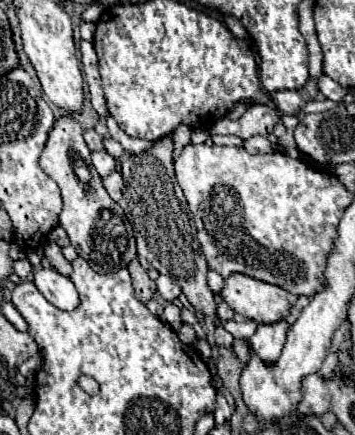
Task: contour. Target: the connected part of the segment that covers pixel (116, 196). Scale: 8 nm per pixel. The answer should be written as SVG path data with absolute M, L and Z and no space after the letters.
M112 172L108 178L104 178L104 186L106 186L106 190L108 190L108 194L110 194L112 200L118 202L122 198L122 186L124 186L124 182L122 182L122 174L120 172Z

